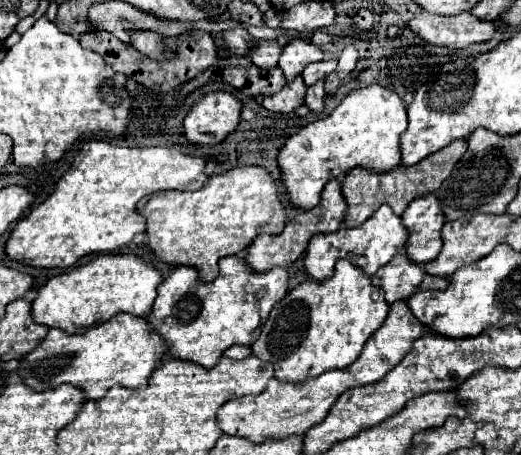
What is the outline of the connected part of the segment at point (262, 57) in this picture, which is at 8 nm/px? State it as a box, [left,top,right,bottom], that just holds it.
[249,41,281,69]

